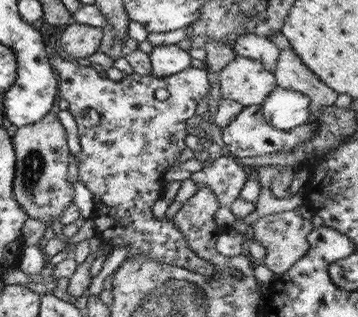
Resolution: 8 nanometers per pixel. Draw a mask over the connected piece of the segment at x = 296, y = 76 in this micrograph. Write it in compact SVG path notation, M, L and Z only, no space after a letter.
M292 50L279 51L276 62L274 63L273 75L275 86L281 89L298 91L300 94L309 98L308 118L305 123L309 124L314 134L319 129L318 113L321 108L331 105L338 93L323 85L297 57Z

